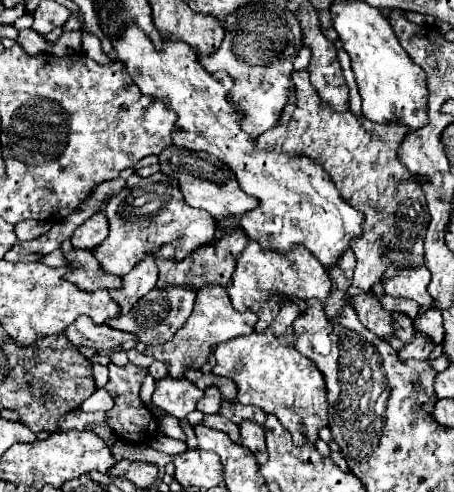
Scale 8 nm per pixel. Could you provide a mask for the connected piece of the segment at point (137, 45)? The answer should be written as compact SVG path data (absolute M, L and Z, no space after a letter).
M135 24L127 28L121 36L113 38L113 48L115 48L115 58L125 64L125 70L133 78L133 82L139 86L143 94L149 94L153 98L159 98L165 102L177 116L177 126L173 130L173 144L177 148L187 148L187 150L205 150L213 156L217 156L221 162L225 162L237 176L237 182L241 184L241 190L245 194L251 194L259 200L259 206L249 210L249 214L243 214L239 224L245 228L245 234L261 244L263 250L279 250L279 252L289 252L293 246L303 244L307 250L315 254L315 258L325 266L333 266L339 256L343 254L345 248L349 248L351 240L361 234L361 222L363 216L347 204L341 194L337 192L335 184L331 182L329 174L321 170L315 162L311 162L305 156L289 156L289 154L279 154L279 152L257 152L255 140L245 134L237 122L239 112L233 108L233 102L227 98L227 92L233 86L233 78L221 72L221 76L209 74L201 64L195 52L183 44L183 42L167 42L163 52L157 52L151 44L151 40L143 34L141 28Z

